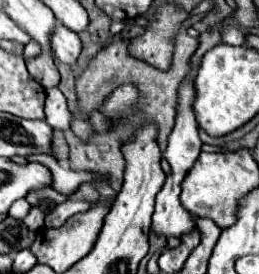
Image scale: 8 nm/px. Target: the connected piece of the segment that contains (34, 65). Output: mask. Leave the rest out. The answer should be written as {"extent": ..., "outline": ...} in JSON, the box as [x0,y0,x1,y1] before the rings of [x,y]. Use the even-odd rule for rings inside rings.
{"extent":[27,53,59,89],"outline":[[[41,53],[33,59],[27,59],[27,71],[29,75],[39,81],[39,85],[43,85],[43,89],[51,89],[51,87],[57,87],[59,83],[59,71],[57,71],[57,65],[51,57],[51,53]]]}

